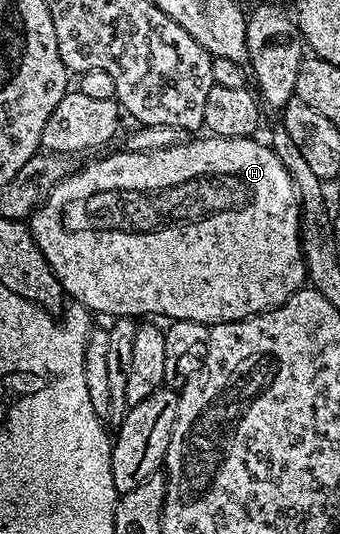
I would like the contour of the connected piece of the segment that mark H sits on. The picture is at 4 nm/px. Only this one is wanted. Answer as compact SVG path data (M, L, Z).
M203 135L203 140L191 138L186 144L174 144L164 150L132 152L121 150L90 164L87 168L71 171L48 193L45 201L34 209L28 220L30 233L40 246L48 266L56 274L63 293L91 313L103 312L109 318L158 318L167 316L167 321L191 320L213 326L243 320L273 308L279 308L293 292L307 283L306 263L302 257L300 221L302 205L298 202L298 188L288 174L284 162L276 155L269 143L258 141L254 136L224 138Z

